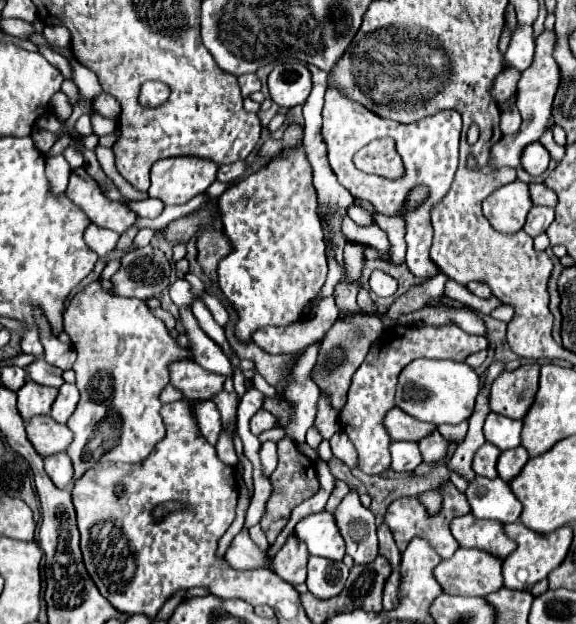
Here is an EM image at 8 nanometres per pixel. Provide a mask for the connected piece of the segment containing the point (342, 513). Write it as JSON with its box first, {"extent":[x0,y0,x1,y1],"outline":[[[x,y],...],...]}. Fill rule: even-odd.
{"extent":[334,488,378,564],"outline":[[[352,488],[334,512],[338,530],[346,540],[346,552],[356,564],[372,562],[378,556],[378,538],[374,514],[362,506],[358,492]]]}

